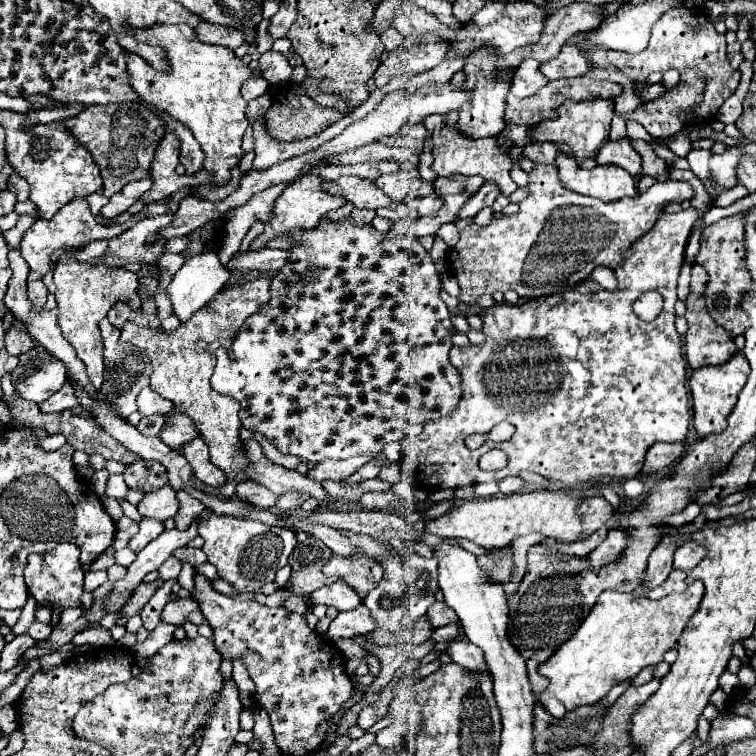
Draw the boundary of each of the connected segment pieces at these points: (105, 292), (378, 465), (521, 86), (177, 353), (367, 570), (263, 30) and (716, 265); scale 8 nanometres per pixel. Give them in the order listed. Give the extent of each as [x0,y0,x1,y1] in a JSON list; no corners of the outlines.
[[54,250,140,390],[344,458,384,484],[512,60,548,98],[122,274,270,494],[324,554,384,598],[256,20,272,54],[696,212,750,336]]

